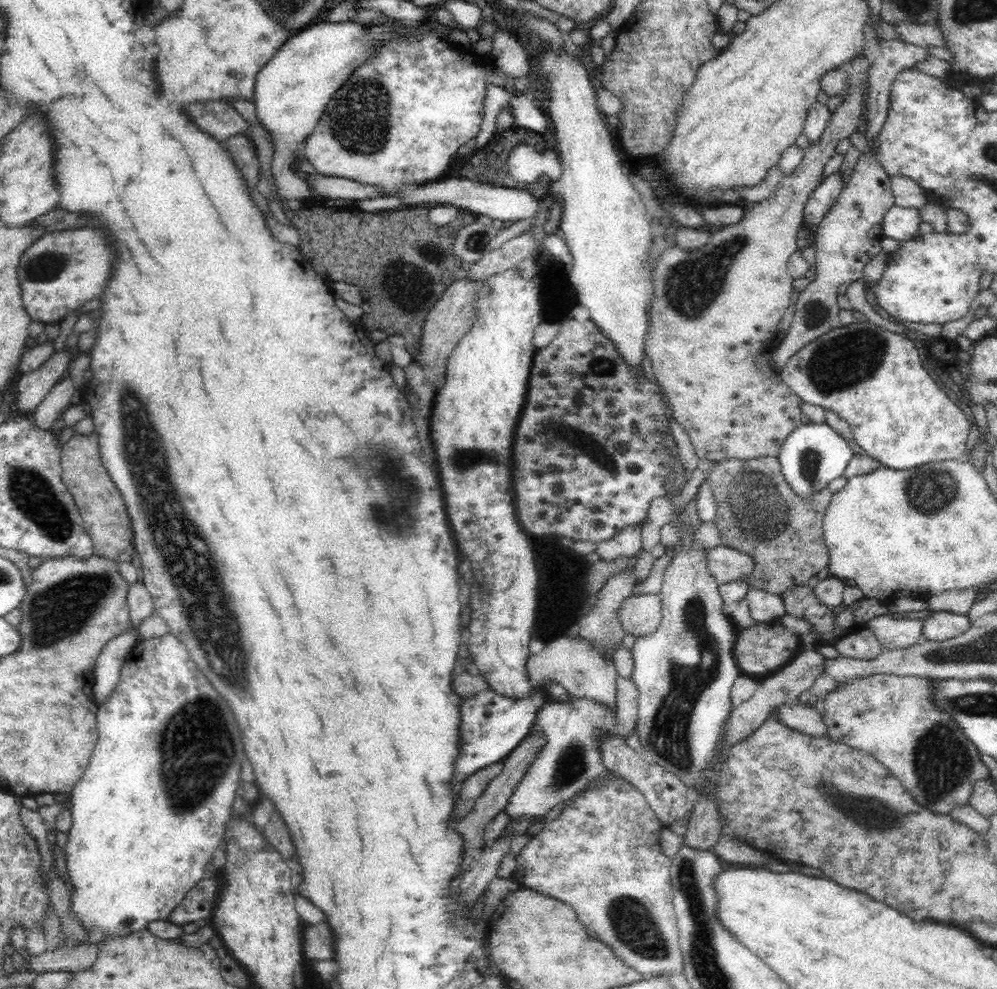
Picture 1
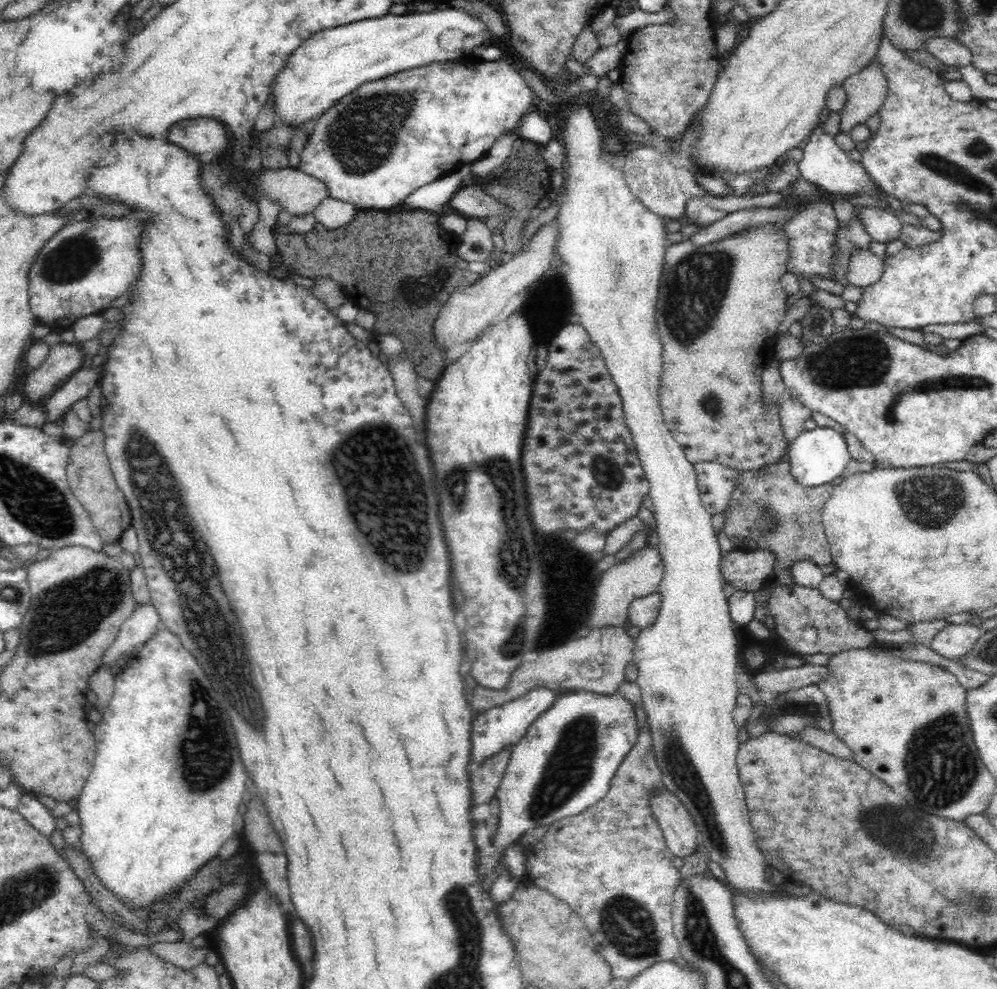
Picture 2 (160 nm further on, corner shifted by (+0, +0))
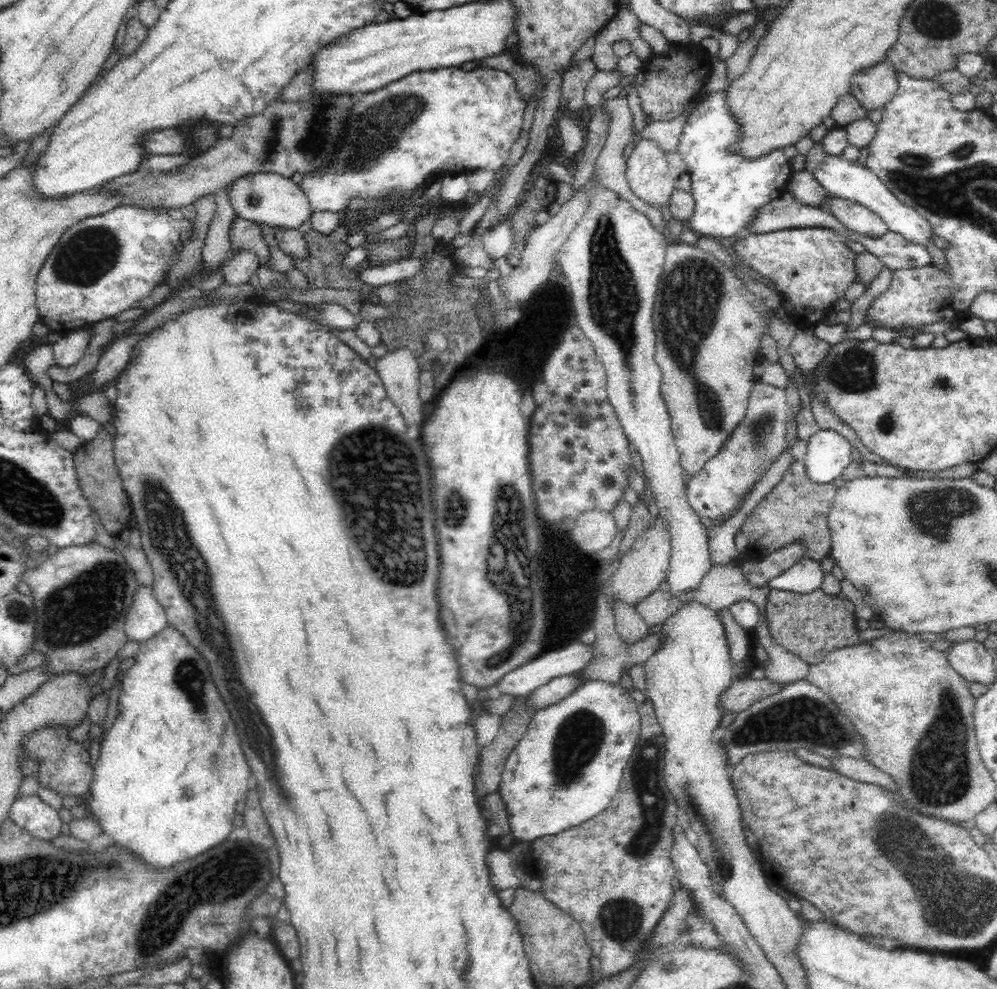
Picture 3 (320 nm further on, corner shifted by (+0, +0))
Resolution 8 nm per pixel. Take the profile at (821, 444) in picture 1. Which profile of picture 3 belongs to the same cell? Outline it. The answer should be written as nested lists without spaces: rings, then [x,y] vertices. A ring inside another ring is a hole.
[[[820,429],[808,440],[807,479],[815,484],[829,484],[841,476],[851,463],[853,450],[845,436],[833,430]]]

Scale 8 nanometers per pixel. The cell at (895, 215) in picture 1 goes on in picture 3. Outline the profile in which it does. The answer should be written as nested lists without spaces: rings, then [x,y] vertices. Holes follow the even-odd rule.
[[[824,190],[824,200],[820,208],[834,215],[845,227],[860,236],[880,238],[888,232],[887,224],[875,212],[866,206],[852,202],[847,198],[838,198]]]

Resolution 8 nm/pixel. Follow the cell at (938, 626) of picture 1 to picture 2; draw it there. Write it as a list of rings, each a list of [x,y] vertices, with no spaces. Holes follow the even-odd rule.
[[[948,623],[935,633],[931,649],[948,660],[956,661],[972,650],[981,632],[981,628],[971,623],[960,625]]]

